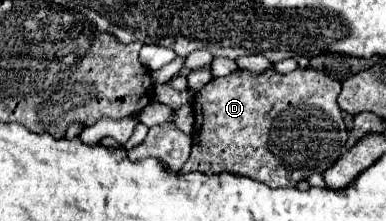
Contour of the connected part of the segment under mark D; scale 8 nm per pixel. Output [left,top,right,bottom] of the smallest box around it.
[179,69,349,187]

